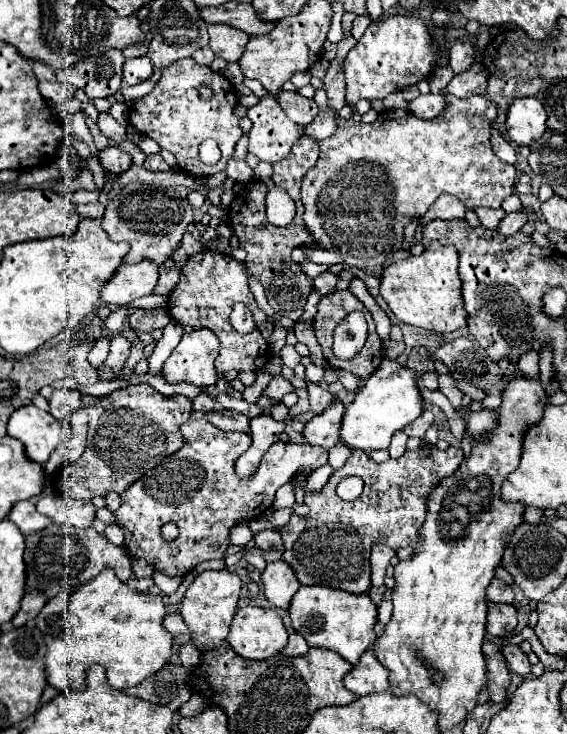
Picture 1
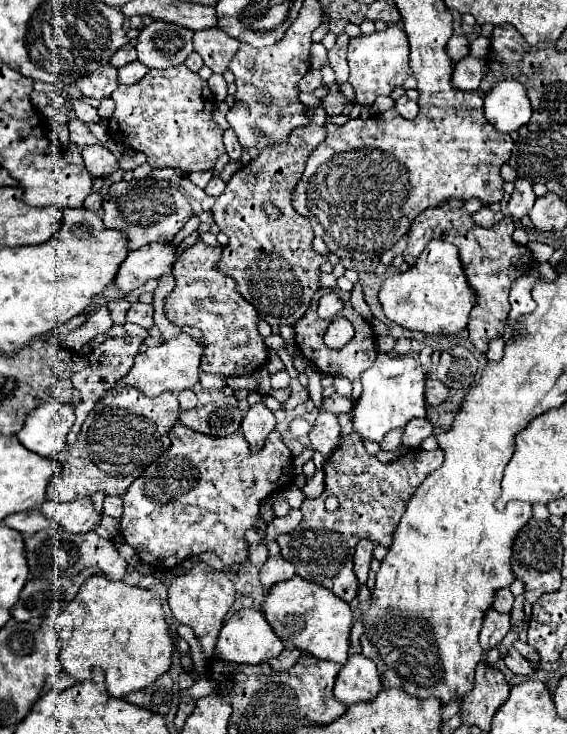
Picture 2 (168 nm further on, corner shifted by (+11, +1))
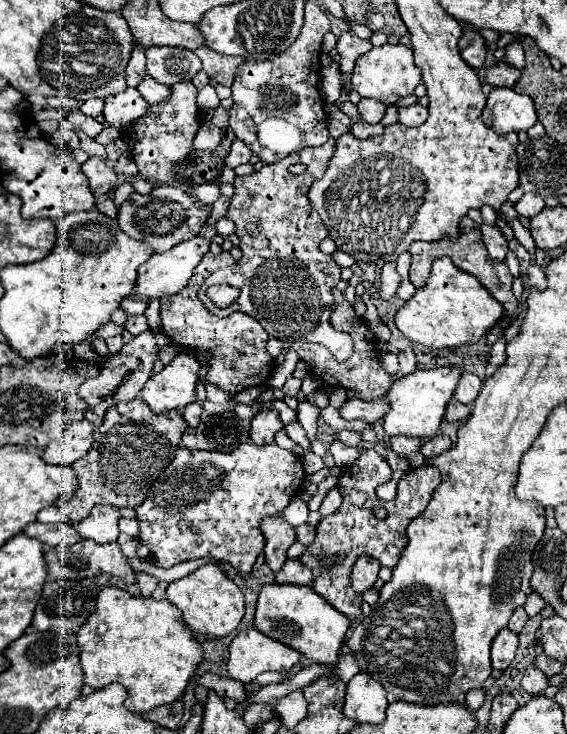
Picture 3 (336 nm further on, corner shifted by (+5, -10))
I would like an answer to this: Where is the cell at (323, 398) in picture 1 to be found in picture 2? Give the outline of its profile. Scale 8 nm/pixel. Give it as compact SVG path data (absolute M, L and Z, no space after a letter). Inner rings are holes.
M333 393L331 397L325 397L325 399L323 399L319 411L331 411L331 413L339 415L339 413L349 413L351 407L353 407L353 401L351 401L351 399L341 397L339 393Z

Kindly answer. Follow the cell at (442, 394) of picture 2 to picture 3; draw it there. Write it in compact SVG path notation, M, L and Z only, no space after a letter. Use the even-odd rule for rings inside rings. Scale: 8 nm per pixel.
M451 400L449 406L447 406L447 414L445 414L445 420L449 422L463 422L467 416L471 414L471 408L457 402L457 400Z

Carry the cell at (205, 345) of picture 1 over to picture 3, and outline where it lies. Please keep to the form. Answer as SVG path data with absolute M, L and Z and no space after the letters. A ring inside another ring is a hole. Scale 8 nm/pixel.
M181 352L177 354L171 364L167 364L159 374L153 374L147 384L141 390L141 398L143 402L149 404L149 408L155 414L167 412L167 410L181 410L187 404L191 404L195 400L195 384L197 384L197 372L199 372L199 362L195 356Z

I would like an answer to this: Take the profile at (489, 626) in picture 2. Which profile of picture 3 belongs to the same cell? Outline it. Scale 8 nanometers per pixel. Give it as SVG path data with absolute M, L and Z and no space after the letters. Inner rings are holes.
M503 628L495 640L493 640L493 646L491 646L491 662L493 662L493 668L497 670L505 670L511 660L515 658L515 652L517 652L517 634L513 634L509 628Z

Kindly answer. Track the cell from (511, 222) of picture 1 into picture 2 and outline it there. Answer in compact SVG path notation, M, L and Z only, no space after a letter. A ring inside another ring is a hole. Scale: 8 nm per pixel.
M517 179L515 181L515 191L511 193L511 203L509 203L509 213L515 219L523 219L527 215L527 211L533 207L535 203L535 193L531 189L531 183L525 179Z

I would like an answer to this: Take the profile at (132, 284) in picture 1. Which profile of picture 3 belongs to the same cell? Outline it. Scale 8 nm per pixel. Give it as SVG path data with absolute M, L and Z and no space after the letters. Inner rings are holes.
M195 236L191 240L185 240L177 246L173 246L167 252L161 254L153 254L145 264L139 266L139 276L137 276L137 286L135 292L143 298L143 300L153 300L153 298L163 298L163 296L173 296L175 292L179 292L181 288L187 286L189 278L193 276L193 270L197 268L199 260L209 252L209 244L211 240Z

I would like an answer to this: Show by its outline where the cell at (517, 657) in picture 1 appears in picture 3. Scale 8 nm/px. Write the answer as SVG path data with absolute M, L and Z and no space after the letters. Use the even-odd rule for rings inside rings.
M529 666L523 680L521 680L521 688L529 694L543 694L543 690L549 686L549 678L535 666Z

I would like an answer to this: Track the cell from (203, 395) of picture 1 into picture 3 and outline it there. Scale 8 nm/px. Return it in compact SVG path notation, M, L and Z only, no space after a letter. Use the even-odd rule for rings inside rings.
M191 402L191 404L187 404L185 410L183 410L183 418L185 418L185 422L187 422L191 428L195 428L195 424L201 422L201 412L203 412L201 404L199 404L199 402Z

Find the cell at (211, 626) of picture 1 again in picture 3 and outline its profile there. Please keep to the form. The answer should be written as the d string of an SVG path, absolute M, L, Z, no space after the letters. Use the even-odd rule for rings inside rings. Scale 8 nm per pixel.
M205 564L191 572L189 576L175 580L167 586L167 600L173 602L181 612L185 622L193 628L195 634L213 634L227 636L233 632L243 618L243 592L239 586L223 574L217 564Z

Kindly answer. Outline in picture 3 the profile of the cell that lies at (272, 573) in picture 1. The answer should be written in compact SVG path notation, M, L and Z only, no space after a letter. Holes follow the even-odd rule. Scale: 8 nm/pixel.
M287 560L285 566L275 576L277 584L311 584L311 570L301 560Z

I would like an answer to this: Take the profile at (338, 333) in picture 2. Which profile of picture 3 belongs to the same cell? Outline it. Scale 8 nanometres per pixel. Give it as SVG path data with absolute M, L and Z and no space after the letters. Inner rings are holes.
M329 138L323 146L317 148L305 148L299 154L291 154L287 156L287 160L281 160L277 164L267 164L261 170L249 174L249 176L237 176L235 178L235 194L231 198L229 204L229 212L227 218L231 218L237 224L237 236L241 240L239 248L243 250L243 258L229 268L221 268L217 272L213 272L199 288L199 300L205 304L205 308L209 308L213 314L217 314L219 318L229 316L231 312L245 312L247 316L255 318L265 332L271 338L283 340L283 342L315 342L315 344L323 344L327 346L339 360L347 360L353 352L353 340L351 336L347 336L341 330L335 330L329 322L331 312L335 310L335 302L333 302L333 288L337 286L337 282L341 280L341 266L335 264L333 256L327 256L319 250L319 242L323 238L327 238L327 228L321 220L319 214L315 214L311 202L309 202L309 188L311 184L323 176L323 172L327 170L327 164L331 160L331 156L335 154L335 140ZM303 162L307 164L307 172L301 176L293 176L287 172L287 166ZM213 284L229 284L241 290L241 296L235 304L231 304L229 308L221 310L217 308L207 296L205 290Z

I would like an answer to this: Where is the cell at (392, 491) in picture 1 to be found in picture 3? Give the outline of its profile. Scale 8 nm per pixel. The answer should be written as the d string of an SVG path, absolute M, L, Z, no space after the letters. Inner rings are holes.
M373 448L361 450L359 460L345 466L343 476L339 478L337 488L343 496L343 504L339 512L325 516L319 522L313 544L309 544L305 554L301 556L301 562L307 568L311 568L315 576L311 588L347 618L355 618L361 614L361 594L357 594L351 588L351 580L349 580L349 572L355 560L361 554L367 554L379 560L381 566L393 569L399 562L401 552L407 546L407 524L413 520L413 516L419 516L427 508L435 488L441 484L439 470L423 464L411 470L407 476L403 476L397 486L397 498L385 502L375 496L375 488L379 484L385 484L389 476L391 476L389 464L379 452L375 452ZM375 508L385 508L387 518L379 520L375 516Z

